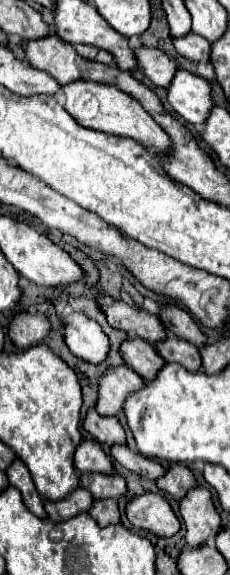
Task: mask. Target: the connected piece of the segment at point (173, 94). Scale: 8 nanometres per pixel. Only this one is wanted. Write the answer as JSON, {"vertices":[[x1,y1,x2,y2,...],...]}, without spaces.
{"vertices":[[178,69,168,87,168,103,184,121,202,125,202,121,206,121,206,113,212,109,210,83,198,75]]}

